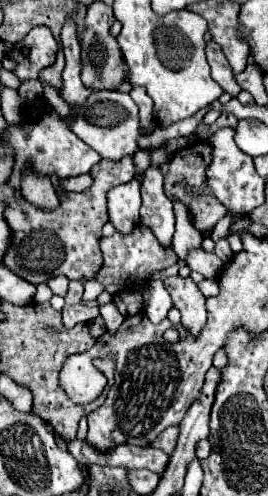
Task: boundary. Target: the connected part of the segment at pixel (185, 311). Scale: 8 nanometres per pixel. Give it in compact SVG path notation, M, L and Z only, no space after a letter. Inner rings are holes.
M169 276L163 280L165 290L173 298L173 306L181 310L181 324L197 336L201 328L205 326L207 320L207 310L205 310L205 298L199 292L197 284L191 278L181 278L181 276Z

